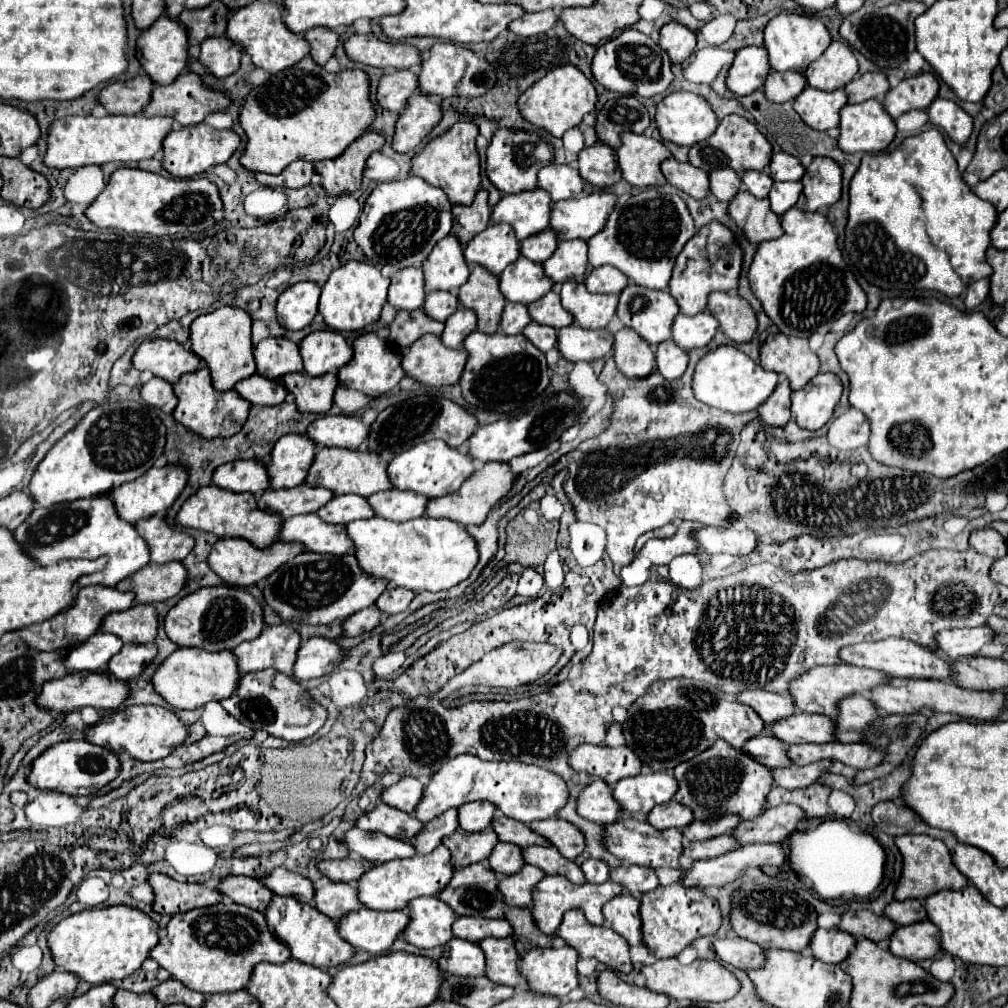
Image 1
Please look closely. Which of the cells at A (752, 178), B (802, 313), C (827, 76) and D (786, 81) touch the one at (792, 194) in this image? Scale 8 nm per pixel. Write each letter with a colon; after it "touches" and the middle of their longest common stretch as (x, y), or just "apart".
A: touches (770, 188)
B: touches (787, 210)
C: apart
D: apart

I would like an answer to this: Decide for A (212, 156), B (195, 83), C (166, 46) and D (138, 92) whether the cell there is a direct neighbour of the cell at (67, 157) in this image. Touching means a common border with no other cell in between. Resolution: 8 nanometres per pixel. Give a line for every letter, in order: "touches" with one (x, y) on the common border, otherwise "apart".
A: touches (165, 138)
B: touches (161, 115)
C: apart
D: touches (126, 114)

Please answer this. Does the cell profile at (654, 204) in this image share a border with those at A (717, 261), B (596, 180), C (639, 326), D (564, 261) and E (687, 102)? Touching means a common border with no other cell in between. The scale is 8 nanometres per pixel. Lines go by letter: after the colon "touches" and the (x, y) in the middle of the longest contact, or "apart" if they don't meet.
A: touches (677, 256)
B: apart
C: touches (647, 287)
D: touches (587, 254)
E: apart

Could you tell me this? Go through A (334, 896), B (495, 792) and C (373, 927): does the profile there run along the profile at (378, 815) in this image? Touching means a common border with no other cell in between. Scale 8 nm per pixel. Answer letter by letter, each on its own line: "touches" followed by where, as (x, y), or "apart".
A: apart
B: touches (418, 819)
C: apart

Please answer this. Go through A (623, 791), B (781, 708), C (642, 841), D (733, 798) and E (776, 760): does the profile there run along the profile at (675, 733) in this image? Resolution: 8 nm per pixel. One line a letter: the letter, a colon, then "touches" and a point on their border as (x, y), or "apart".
A: touches (662, 771)
B: touches (754, 710)
C: apart
D: touches (707, 749)
E: touches (753, 737)

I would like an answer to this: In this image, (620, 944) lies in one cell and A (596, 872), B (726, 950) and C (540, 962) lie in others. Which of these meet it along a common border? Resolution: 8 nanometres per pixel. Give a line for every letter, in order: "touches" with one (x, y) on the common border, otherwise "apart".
A: apart
B: apart
C: touches (574, 948)

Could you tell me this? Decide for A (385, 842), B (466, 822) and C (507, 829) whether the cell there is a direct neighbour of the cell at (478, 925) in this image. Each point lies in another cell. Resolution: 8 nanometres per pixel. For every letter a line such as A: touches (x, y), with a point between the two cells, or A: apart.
A: apart
B: apart
C: apart

